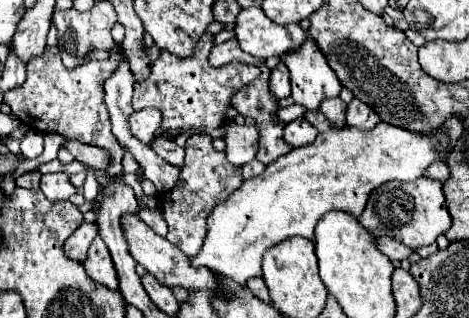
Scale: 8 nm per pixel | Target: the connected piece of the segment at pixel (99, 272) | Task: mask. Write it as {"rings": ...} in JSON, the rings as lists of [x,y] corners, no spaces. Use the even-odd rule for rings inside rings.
{"rings":[[[100,236],[94,238],[88,250],[88,258],[84,260],[84,270],[92,280],[104,284],[110,290],[118,290],[116,268],[112,266],[112,256],[108,254],[108,248],[104,246],[104,240]]]}

